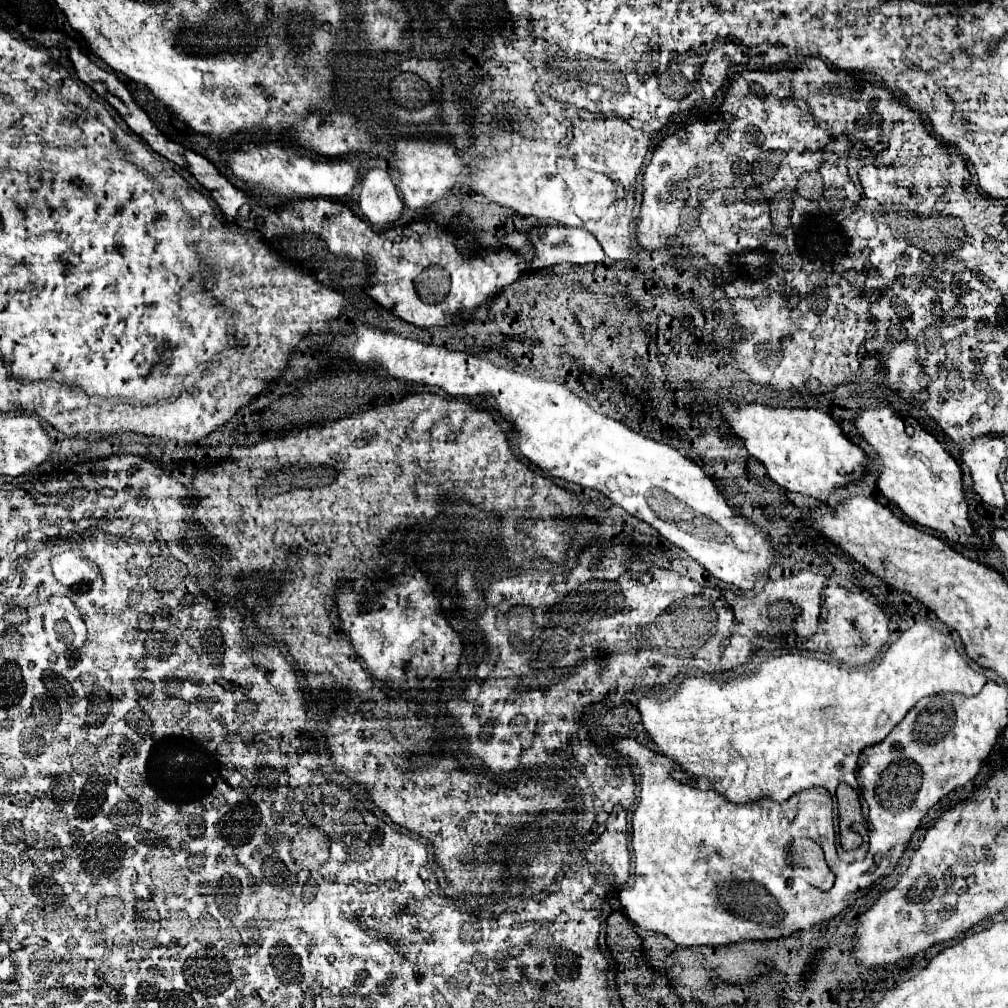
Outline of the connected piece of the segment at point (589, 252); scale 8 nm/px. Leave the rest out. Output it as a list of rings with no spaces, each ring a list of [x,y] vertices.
[[[546,226],[536,230],[540,230],[540,234],[534,236],[534,258],[540,262],[540,266],[550,266],[558,262],[588,264],[604,260],[604,250],[600,242],[584,228]]]

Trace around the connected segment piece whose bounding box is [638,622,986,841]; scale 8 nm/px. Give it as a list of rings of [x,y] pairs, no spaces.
[[[918,622],[890,646],[890,650],[884,654],[884,660],[874,668],[844,670],[838,668],[838,664],[814,656],[774,656],[760,664],[754,674],[738,680],[718,682],[706,676],[690,676],[668,700],[642,696],[638,700],[638,710],[644,728],[664,756],[672,758],[686,772],[692,772],[698,778],[706,778],[708,784],[722,780],[722,784],[714,784],[714,788],[732,802],[746,804],[760,802],[762,798],[786,802],[802,790],[814,786],[826,788],[834,800],[833,823],[839,841],[836,788],[840,782],[846,782],[858,790],[858,754],[866,746],[884,740],[920,698],[938,692],[960,692],[964,696],[976,696],[984,684],[986,676],[974,672],[966,664],[966,660],[956,652],[948,634]]]

